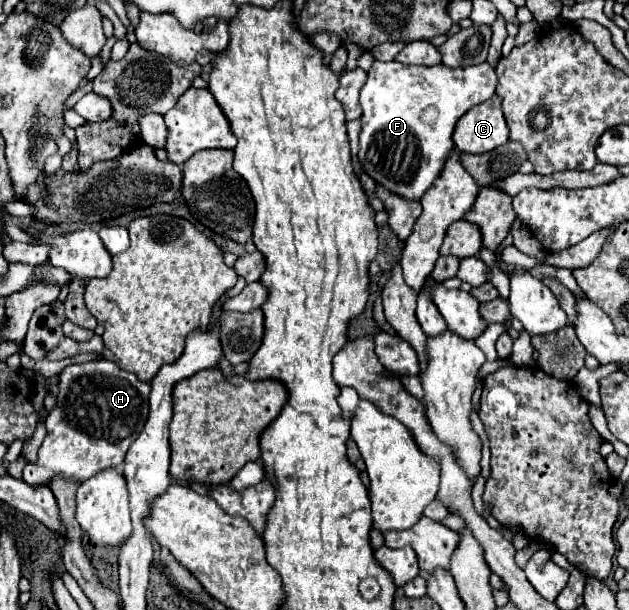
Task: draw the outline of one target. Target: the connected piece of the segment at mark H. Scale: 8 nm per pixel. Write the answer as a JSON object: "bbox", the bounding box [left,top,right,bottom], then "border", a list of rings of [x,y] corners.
{"bbox":[23,360,151,484],"border":[[[95,360],[85,364],[67,366],[59,376],[59,396],[57,406],[47,414],[45,426],[47,436],[39,448],[39,460],[35,464],[27,464],[23,470],[23,480],[27,484],[47,484],[53,476],[63,474],[65,478],[73,478],[77,482],[85,482],[103,468],[121,466],[129,446],[135,442],[135,436],[143,430],[143,424],[149,416],[149,394],[151,384],[139,380],[133,372],[121,370],[109,360]]]}

